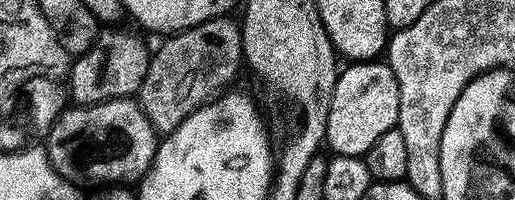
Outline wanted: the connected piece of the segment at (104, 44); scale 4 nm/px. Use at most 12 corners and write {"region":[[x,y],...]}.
{"region":[[122,25],[73,60],[75,104],[137,96],[152,51]]}

